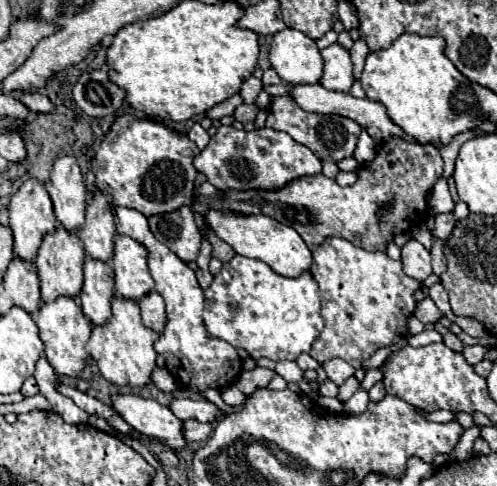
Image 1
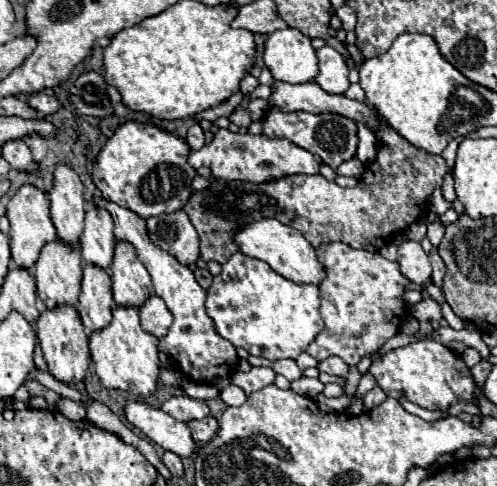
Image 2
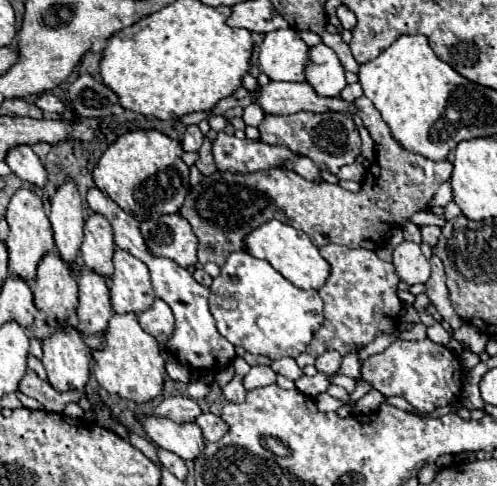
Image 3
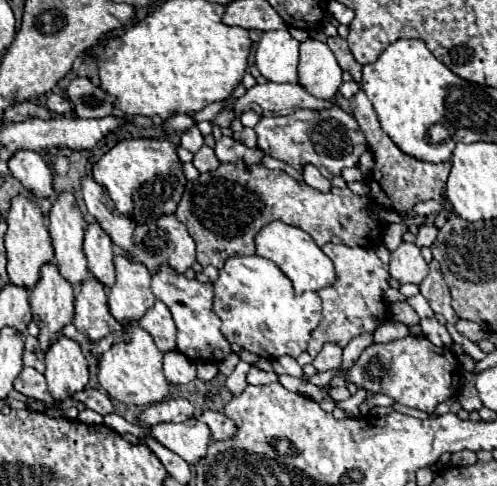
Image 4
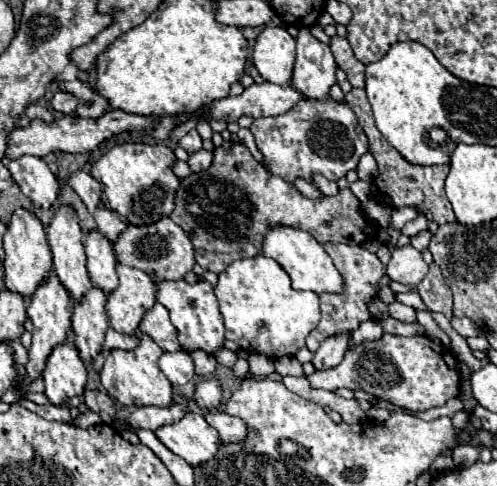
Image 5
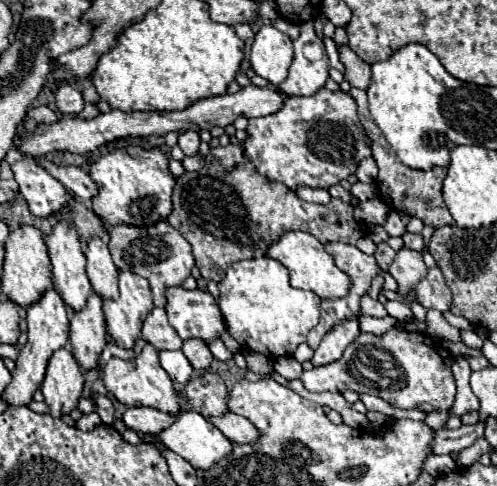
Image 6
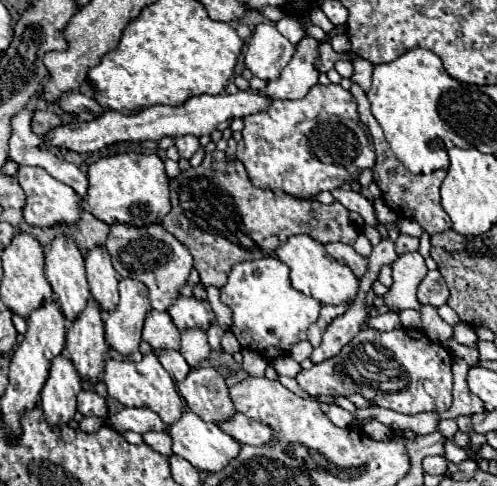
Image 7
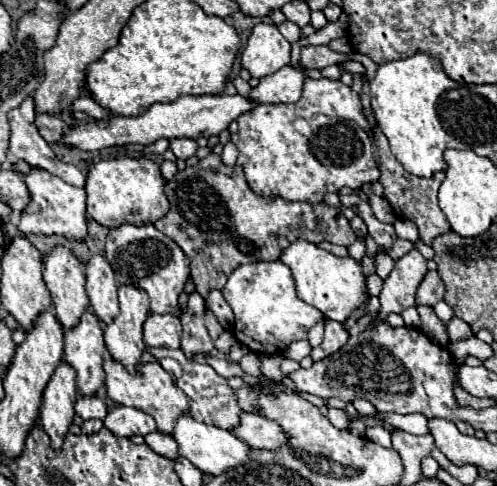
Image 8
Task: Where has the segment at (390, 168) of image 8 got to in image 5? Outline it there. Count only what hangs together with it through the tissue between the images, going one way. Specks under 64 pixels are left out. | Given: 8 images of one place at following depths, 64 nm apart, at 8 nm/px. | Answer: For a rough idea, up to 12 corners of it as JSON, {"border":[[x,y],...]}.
{"border":[[362,88],[346,102],[378,162],[374,188],[392,208],[422,206],[438,224],[454,222],[444,194],[450,166],[418,166],[374,124]]}

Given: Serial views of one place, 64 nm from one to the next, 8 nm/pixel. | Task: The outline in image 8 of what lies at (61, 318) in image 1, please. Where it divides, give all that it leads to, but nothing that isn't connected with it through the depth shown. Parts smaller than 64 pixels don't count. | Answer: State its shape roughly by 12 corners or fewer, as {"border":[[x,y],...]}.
{"border":[[60,362],[42,394],[42,426],[60,448],[72,424],[76,372]]}

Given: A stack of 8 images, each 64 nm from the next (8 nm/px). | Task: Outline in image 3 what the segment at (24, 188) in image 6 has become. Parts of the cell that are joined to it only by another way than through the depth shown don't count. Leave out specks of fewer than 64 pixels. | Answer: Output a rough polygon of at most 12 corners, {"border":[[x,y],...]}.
{"border":[[30,146],[10,148],[10,170],[22,180],[46,184],[46,170]]}

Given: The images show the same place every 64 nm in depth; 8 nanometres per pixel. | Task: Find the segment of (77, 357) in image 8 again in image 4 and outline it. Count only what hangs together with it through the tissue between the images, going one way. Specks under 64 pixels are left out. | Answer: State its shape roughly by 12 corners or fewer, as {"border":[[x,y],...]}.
{"border":[[94,276],[76,286],[78,332],[110,334],[106,288]]}

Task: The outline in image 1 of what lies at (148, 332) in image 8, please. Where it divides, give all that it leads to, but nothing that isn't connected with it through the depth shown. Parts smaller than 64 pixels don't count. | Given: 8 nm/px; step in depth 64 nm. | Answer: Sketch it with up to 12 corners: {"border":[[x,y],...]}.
{"border":[[158,292],[138,300],[142,322],[154,332],[164,330],[166,310]]}

